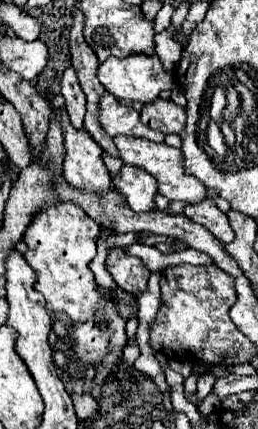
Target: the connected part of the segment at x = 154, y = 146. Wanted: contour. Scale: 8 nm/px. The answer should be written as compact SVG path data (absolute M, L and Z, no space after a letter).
M119 135L113 141L115 141L115 145L117 145L119 153L121 153L121 161L129 163L129 165L135 165L135 167L141 167L147 173L151 173L157 179L159 193L165 195L167 199L179 199L179 201L193 203L193 205L197 205L199 201L207 199L207 187L203 185L203 181L199 181L199 179L195 179L191 175L185 175L185 165L183 165L181 149L169 147L165 143L151 143L147 139L125 137L125 135Z

